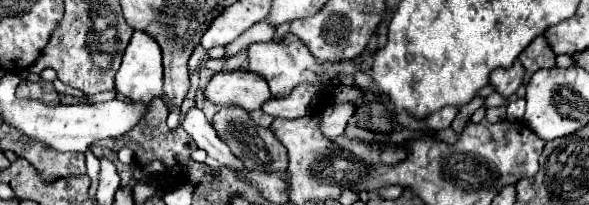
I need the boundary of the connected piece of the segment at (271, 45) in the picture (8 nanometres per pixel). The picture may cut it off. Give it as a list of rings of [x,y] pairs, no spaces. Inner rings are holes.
[[[288,34],[284,38],[284,42],[276,44],[276,42],[260,42],[260,44],[252,44],[248,48],[248,56],[250,56],[250,70],[260,74],[268,86],[270,92],[278,98],[288,96],[292,92],[292,88],[300,82],[310,82],[310,84],[324,84],[332,78],[338,76],[352,76],[354,72],[358,72],[358,66],[354,60],[344,60],[344,62],[336,62],[336,64],[318,64],[316,58],[308,52],[308,48],[298,42],[296,36]]]

